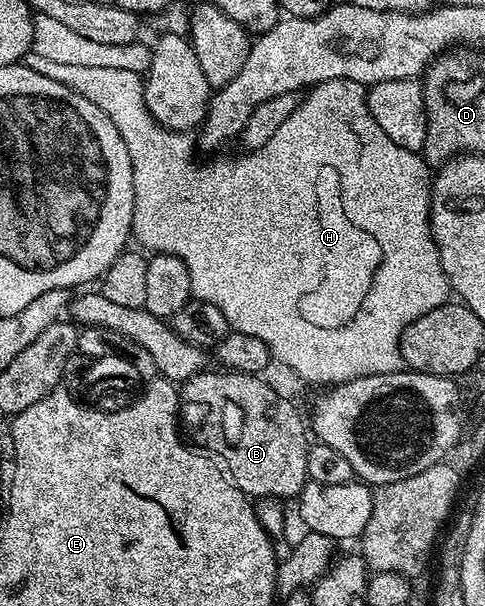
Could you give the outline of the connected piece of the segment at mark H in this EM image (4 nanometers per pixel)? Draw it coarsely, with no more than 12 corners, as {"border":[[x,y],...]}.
{"border":[[141,74],[132,237],[308,385],[401,372],[450,297],[430,166],[346,79],[196,166]]}

